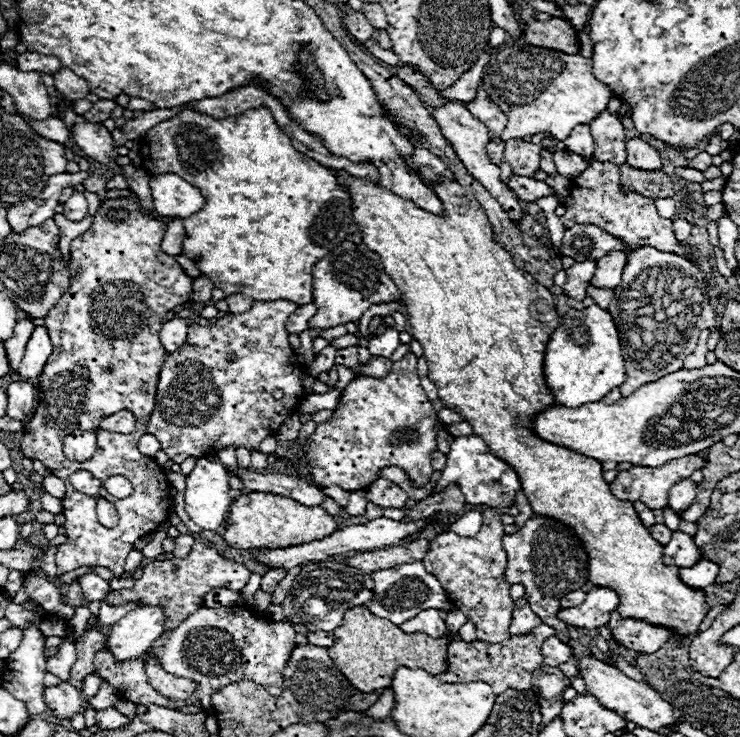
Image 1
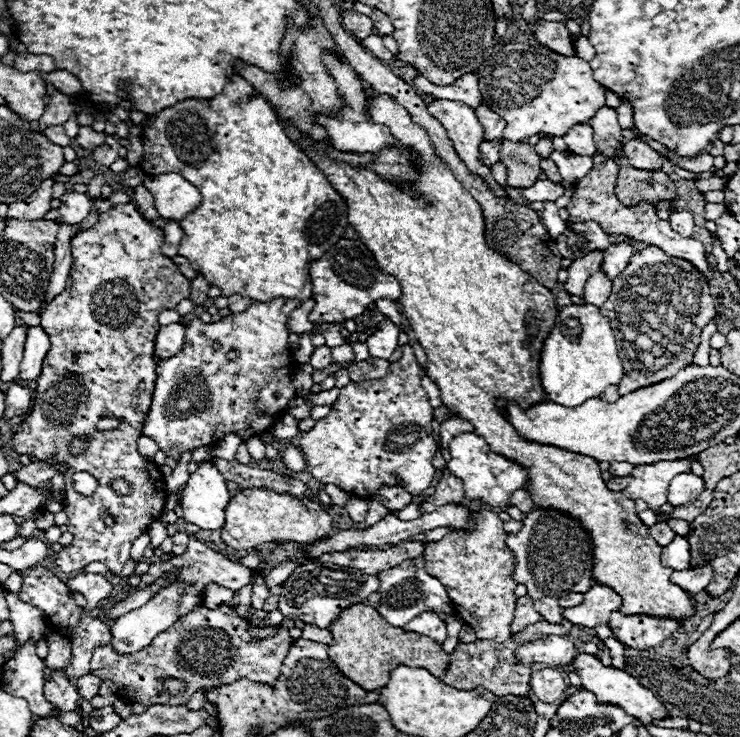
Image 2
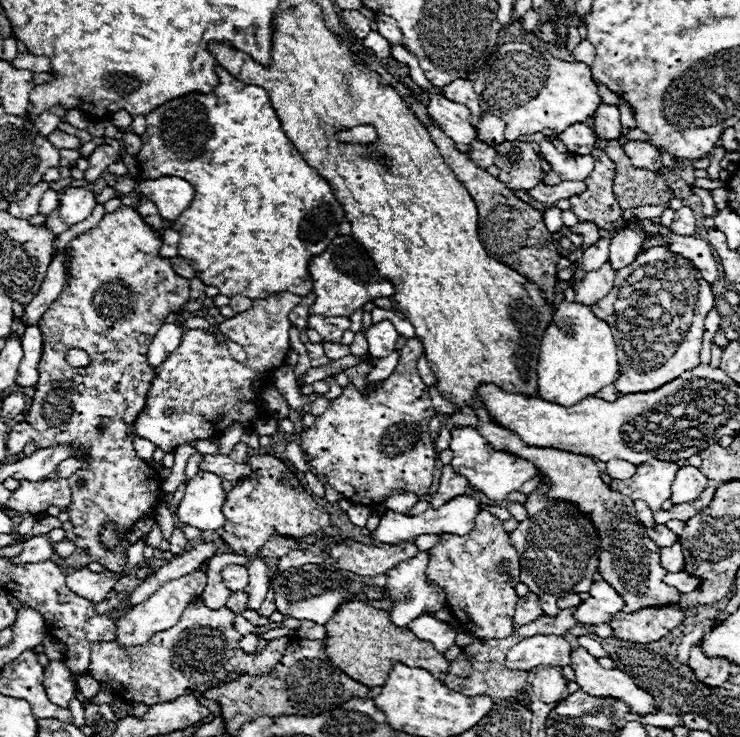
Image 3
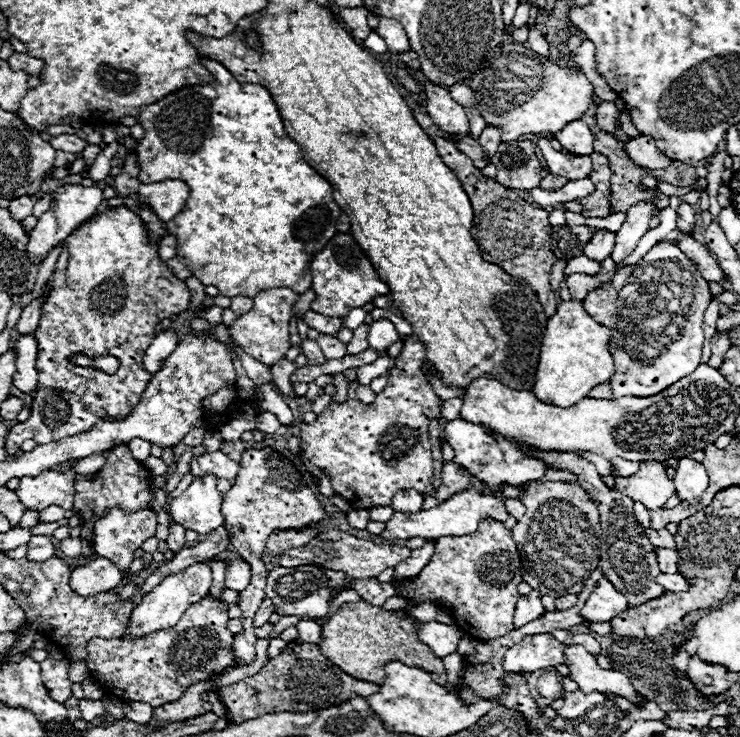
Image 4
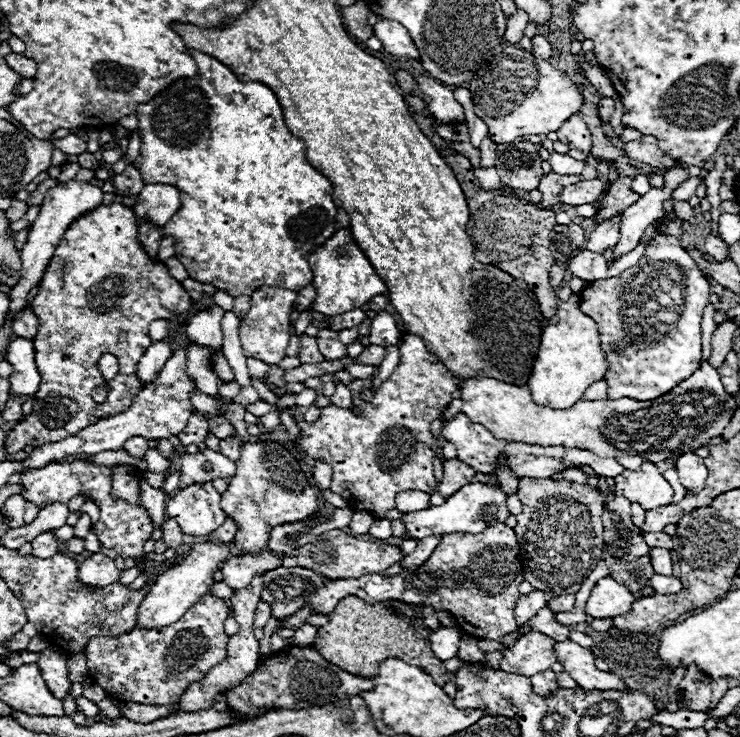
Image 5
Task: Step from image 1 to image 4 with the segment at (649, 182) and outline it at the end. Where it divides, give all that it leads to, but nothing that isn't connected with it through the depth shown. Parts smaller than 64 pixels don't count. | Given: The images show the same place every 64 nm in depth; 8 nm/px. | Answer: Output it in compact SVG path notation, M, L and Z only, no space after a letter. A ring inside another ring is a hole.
M592 106L592 110L588 110L588 114L584 114L584 118L582 118L586 124L588 124L588 128L592 130L592 134L594 134L594 138L596 138L596 142L594 142L594 150L596 152L600 152L600 154L604 154L606 158L608 158L608 162L610 162L610 166L612 166L612 186L610 186L610 206L612 206L612 210L614 212L626 212L630 206L634 206L634 204L638 204L638 202L654 202L659 210L662 210L670 204L670 198L668 196L664 196L660 190L658 190L658 186L652 190L652 188L646 188L646 190L642 190L640 188L640 182L648 176L648 172L644 170L644 168L640 168L640 166L636 166L628 156L626 156L626 152L624 152L624 148L622 148L622 142L618 142L614 136L610 136L610 134L604 134L604 132L600 132L600 128L598 128L598 124L596 124L596 106Z

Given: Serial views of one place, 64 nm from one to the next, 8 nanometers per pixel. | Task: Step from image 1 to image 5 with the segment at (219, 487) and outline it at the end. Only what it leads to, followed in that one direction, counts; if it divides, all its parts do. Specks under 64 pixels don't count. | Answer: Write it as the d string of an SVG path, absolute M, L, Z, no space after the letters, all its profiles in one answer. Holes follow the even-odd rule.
M212 482L192 484L166 502L166 516L174 518L184 534L208 536L224 524L226 514L220 508L220 494Z

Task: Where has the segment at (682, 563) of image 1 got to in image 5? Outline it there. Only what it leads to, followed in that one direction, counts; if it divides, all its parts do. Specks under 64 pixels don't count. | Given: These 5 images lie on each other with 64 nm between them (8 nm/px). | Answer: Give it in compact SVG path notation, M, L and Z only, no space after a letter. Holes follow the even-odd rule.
M652 548L650 550L650 558L652 558L652 566L656 574L672 574L672 554L670 550L664 548Z

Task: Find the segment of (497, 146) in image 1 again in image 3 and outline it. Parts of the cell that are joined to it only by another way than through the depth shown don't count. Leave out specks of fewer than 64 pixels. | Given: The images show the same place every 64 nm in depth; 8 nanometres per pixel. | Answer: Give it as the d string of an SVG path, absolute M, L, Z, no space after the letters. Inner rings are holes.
M476 140L476 142L472 144L470 156L472 156L472 160L476 162L476 166L488 168L488 166L492 166L494 160L496 160L496 148L494 148L494 146L488 146L488 144L480 142L480 140Z

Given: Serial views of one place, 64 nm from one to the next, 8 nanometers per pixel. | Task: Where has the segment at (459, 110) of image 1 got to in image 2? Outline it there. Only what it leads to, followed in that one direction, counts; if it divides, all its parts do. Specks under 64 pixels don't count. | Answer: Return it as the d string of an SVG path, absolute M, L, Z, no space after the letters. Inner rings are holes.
M434 100L428 110L444 126L448 138L452 140L468 170L476 172L490 186L490 190L494 190L498 198L510 198L506 188L494 180L490 166L484 166L480 162L480 144L484 142L484 128L478 122L474 110L454 100Z

